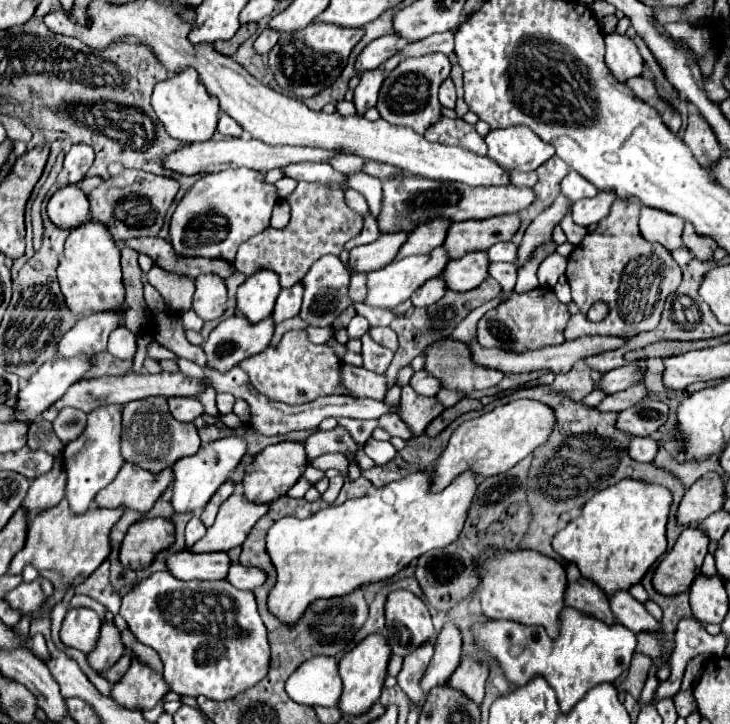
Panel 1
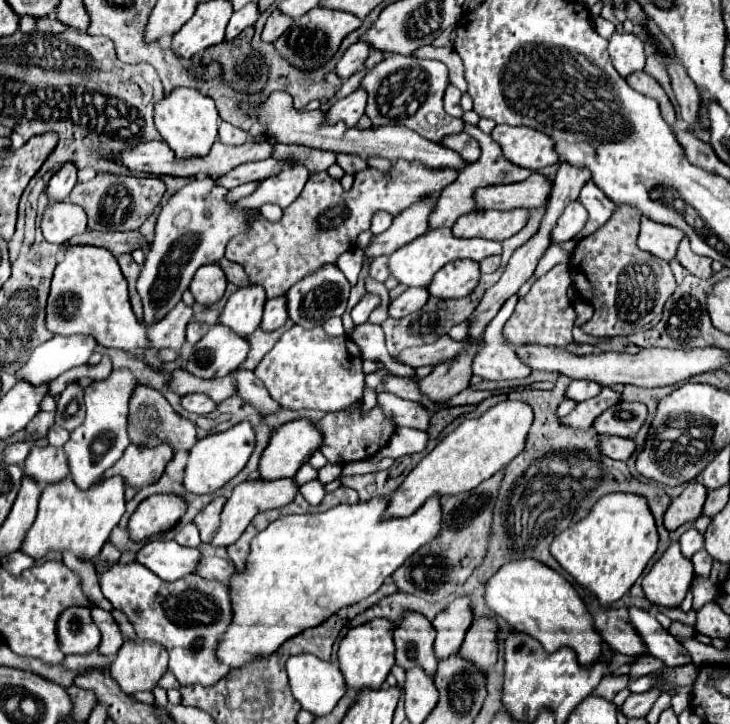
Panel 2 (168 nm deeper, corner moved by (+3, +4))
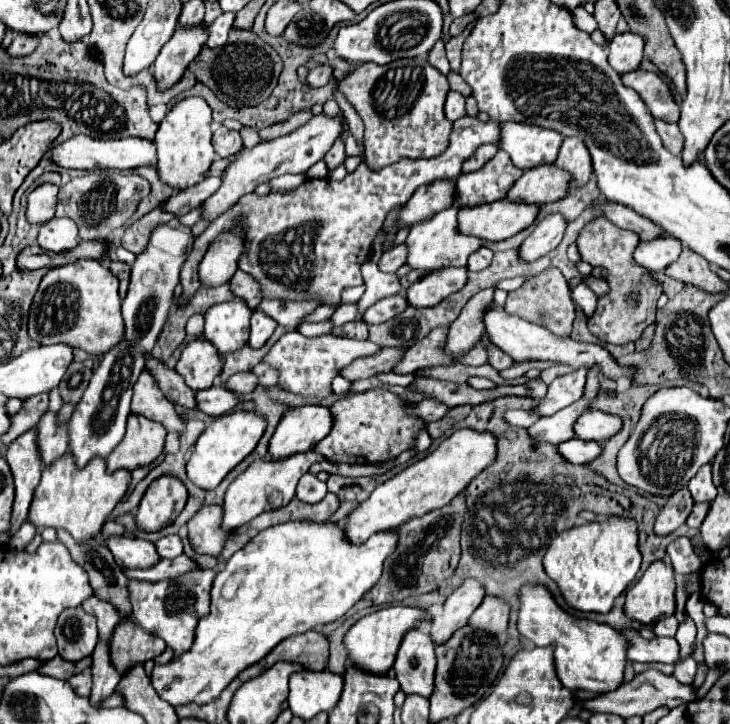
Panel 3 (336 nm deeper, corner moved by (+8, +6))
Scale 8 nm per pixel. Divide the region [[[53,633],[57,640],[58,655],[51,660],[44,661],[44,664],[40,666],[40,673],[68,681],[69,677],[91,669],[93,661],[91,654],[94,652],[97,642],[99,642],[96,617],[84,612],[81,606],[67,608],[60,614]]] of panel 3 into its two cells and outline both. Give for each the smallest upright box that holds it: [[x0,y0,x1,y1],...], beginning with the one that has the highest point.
[[53,606,99,662],[39,655,92,681]]

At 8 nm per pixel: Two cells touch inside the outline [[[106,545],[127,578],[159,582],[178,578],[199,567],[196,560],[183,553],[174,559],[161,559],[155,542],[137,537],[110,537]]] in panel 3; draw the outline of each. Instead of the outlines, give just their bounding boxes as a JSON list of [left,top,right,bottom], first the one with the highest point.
[[106,537,161,569],[124,554,198,582]]

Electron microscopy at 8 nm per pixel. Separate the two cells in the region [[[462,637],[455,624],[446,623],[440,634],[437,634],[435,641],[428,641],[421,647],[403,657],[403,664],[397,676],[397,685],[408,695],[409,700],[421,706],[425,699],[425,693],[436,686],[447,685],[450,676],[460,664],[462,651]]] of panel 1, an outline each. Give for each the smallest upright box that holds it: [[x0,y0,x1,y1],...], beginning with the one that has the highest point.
[[420,623,463,693],[397,641,433,706]]

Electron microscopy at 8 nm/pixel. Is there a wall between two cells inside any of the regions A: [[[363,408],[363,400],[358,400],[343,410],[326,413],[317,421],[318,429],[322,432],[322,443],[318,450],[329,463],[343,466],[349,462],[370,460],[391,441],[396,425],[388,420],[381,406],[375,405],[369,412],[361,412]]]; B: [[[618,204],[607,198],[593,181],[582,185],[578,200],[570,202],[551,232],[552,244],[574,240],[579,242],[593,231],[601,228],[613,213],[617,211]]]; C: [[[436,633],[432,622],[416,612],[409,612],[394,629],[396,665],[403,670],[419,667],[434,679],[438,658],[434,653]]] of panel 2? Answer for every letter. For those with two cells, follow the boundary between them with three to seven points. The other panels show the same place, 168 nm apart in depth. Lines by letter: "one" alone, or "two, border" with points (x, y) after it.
A: one
B: two, border (578, 199), (587, 213), (587, 218), (583, 227), (574, 236), (574, 239)
C: one

